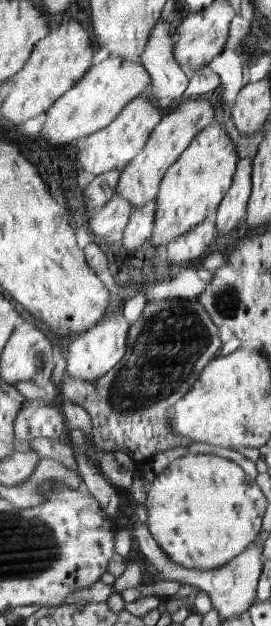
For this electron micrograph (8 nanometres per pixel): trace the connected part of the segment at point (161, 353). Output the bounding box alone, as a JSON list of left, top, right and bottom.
[60,298,223,462]

